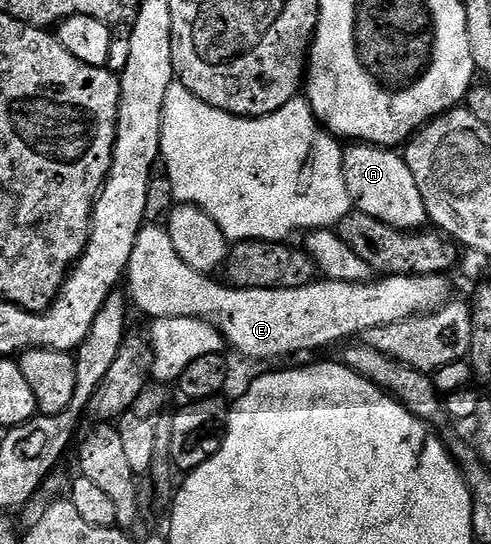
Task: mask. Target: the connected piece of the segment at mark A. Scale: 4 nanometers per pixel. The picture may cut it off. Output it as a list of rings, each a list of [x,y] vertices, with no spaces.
[[[355,142],[344,151],[343,169],[352,205],[394,228],[419,230],[428,223],[425,198],[417,190],[417,178],[398,151]]]

